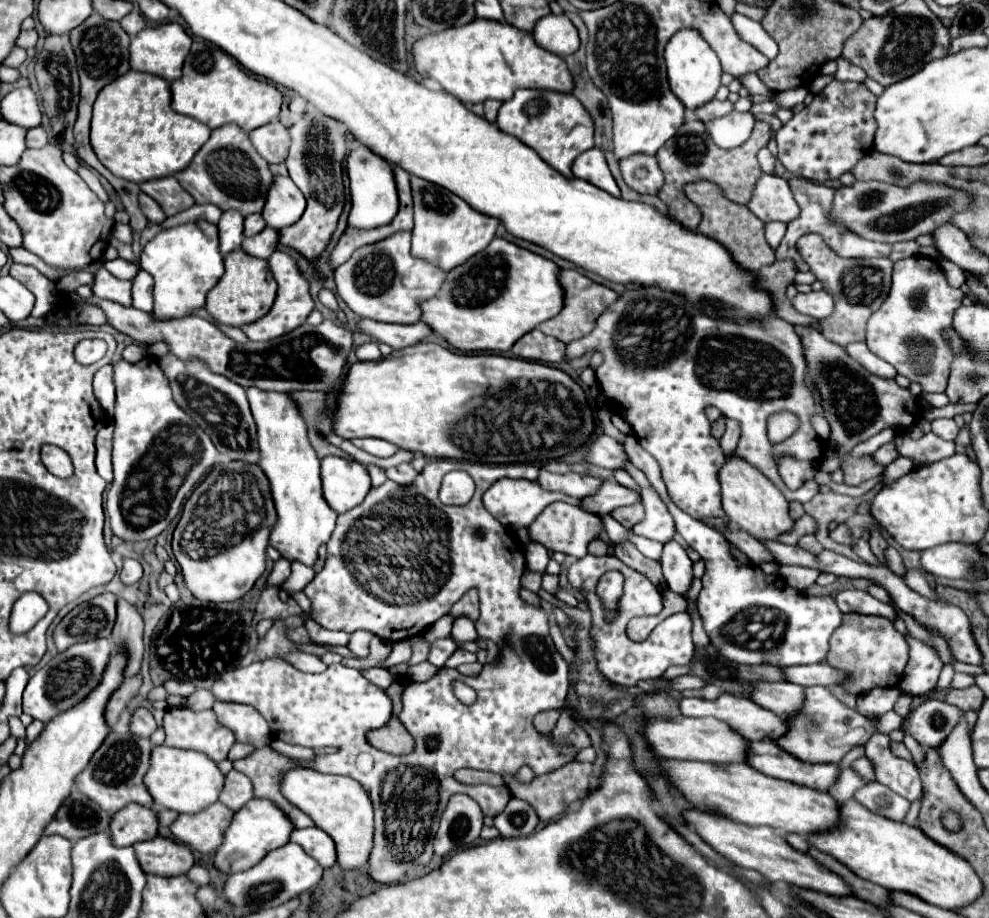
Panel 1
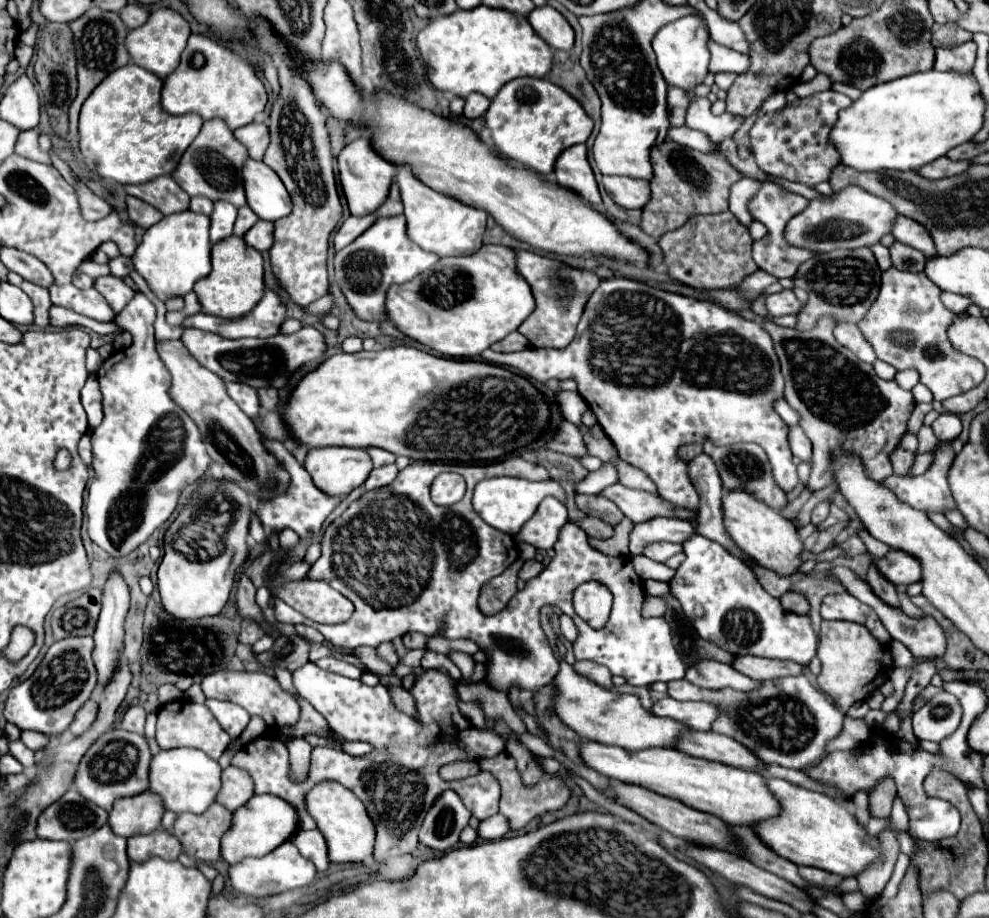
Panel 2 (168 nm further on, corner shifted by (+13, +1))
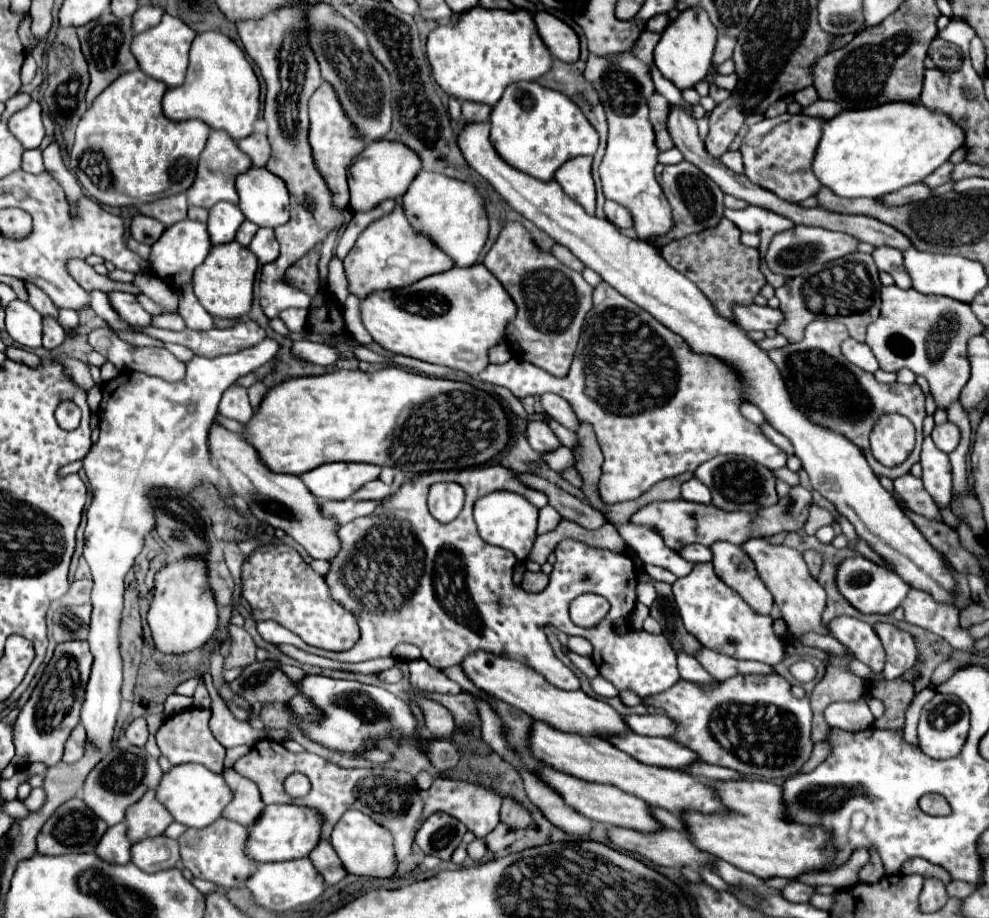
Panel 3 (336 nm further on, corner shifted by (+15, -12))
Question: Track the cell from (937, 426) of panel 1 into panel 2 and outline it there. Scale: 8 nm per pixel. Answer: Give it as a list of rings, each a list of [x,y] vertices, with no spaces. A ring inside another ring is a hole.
[[[943,413],[939,419],[933,421],[931,427],[933,427],[935,437],[941,439],[941,441],[953,441],[953,439],[957,439],[959,433],[961,433],[961,429],[963,429],[959,417],[951,415],[951,413]]]

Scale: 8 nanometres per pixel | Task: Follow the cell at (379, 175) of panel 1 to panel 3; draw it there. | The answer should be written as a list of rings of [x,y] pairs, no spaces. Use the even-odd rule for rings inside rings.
[[[377,140],[365,146],[361,154],[353,158],[353,164],[349,168],[349,208],[351,212],[369,212],[377,204],[389,198],[401,198],[405,190],[409,188],[409,182],[417,176],[421,170],[421,162],[417,154],[413,154],[407,146],[401,146],[399,142],[389,140]]]

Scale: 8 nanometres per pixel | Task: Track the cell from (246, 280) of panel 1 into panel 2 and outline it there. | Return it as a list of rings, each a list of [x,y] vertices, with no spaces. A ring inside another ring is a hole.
[[[231,235],[213,245],[211,263],[213,263],[211,273],[199,279],[193,289],[203,305],[203,311],[217,317],[225,317],[225,319],[231,319],[231,317],[237,319],[249,313],[261,301],[265,293],[261,253],[251,249],[247,243],[243,243],[243,237]]]

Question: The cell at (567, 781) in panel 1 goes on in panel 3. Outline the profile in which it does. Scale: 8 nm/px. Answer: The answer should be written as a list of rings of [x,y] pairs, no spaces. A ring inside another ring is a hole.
[[[501,822],[485,840],[487,840],[489,850],[497,854],[497,852],[503,852],[507,846],[511,846],[517,840],[517,830],[513,830],[511,826]]]

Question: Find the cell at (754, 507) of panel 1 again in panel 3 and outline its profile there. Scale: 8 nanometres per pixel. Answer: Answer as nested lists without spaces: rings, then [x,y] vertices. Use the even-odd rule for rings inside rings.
[[[751,538],[745,544],[741,544],[741,548],[753,560],[755,570],[759,572],[759,578],[773,594],[775,604],[781,608],[783,620],[787,622],[789,630],[795,636],[805,634],[809,630],[817,634],[827,634],[827,628],[821,624],[821,612],[825,608],[825,590],[815,578],[811,578],[803,556],[795,548],[789,548],[785,544],[775,546],[767,538]]]

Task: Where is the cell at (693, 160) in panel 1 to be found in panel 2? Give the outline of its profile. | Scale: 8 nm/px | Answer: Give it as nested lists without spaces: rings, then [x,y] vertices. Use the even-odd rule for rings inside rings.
[[[673,141],[655,145],[651,151],[651,163],[655,177],[651,181],[651,201],[643,207],[641,229],[653,239],[659,239],[667,231],[679,229],[693,215],[727,211],[729,189],[735,181],[741,179],[741,173],[735,171],[721,153],[691,151]]]

